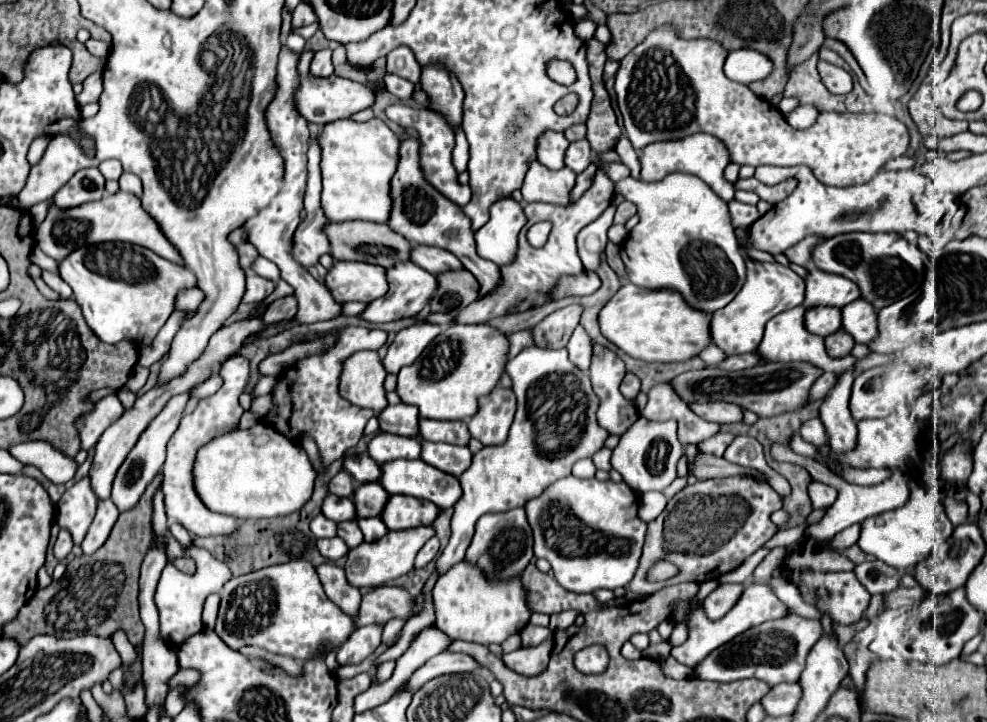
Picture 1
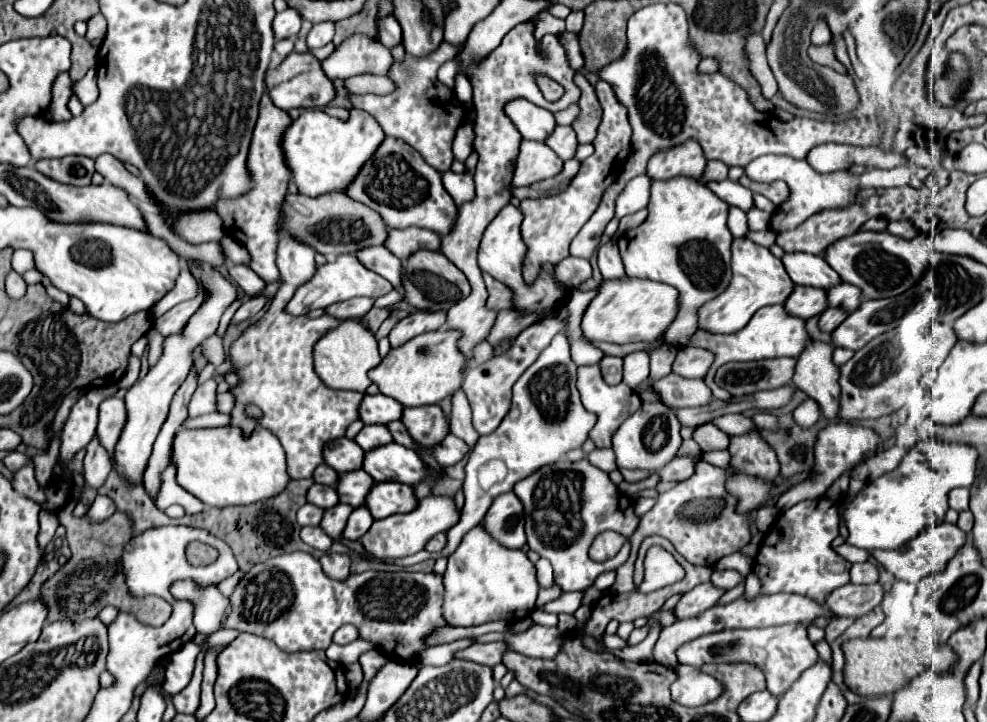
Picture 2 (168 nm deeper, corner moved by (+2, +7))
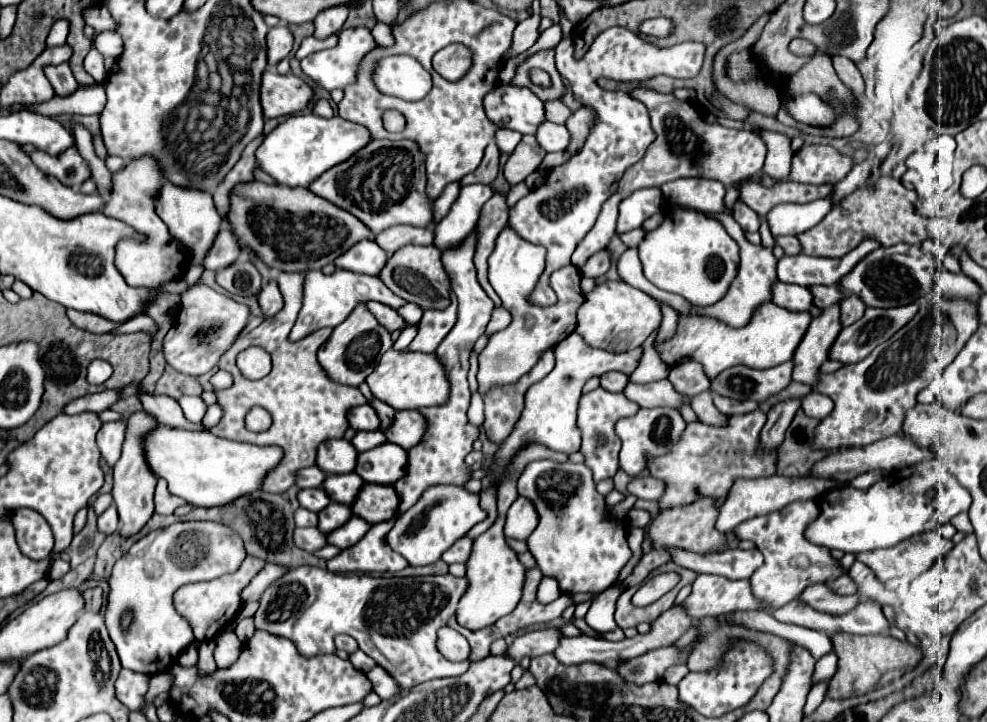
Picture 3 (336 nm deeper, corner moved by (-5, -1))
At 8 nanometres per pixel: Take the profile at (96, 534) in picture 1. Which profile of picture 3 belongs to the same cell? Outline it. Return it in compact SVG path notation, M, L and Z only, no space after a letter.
M111 506L107 508L99 518L97 518L97 528L99 532L103 534L113 534L117 530L117 524L119 524L119 518L117 518L117 508Z

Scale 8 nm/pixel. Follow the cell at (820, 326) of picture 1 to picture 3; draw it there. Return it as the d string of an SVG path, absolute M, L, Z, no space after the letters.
M775 282L771 286L771 302L787 310L809 310L811 308L811 294L807 288L797 284Z

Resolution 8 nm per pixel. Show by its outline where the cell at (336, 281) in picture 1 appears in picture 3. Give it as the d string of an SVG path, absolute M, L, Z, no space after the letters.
M321 270L315 272L307 272L305 274L305 284L303 284L303 308L297 316L295 328L291 330L291 340L301 340L305 336L309 336L311 332L319 330L319 328L335 328L337 324L341 324L351 308L355 308L355 304L359 302L367 302L367 300L375 300L375 302L383 302L391 308L401 308L407 304L407 300L399 298L397 294L393 294L381 280L377 280L377 276L367 276L367 274L357 274L357 272L349 272L349 270L335 270L333 274L325 276Z

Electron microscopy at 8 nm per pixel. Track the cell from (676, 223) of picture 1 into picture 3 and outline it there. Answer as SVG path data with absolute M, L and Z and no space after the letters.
M669 208L665 222L647 232L639 244L639 258L645 278L661 290L673 292L689 300L693 306L711 306L719 302L739 270L739 246L725 228L695 210Z

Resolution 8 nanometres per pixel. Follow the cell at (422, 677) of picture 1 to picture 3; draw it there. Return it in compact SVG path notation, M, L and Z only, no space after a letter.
M541 628L541 630L533 630L533 632L527 632L525 636L519 636L515 638L515 642L509 646L507 654L511 658L515 658L517 662L523 658L523 656L541 656L541 654L547 654L547 652L553 652L557 646L559 646L559 640L563 638L561 630L559 628Z

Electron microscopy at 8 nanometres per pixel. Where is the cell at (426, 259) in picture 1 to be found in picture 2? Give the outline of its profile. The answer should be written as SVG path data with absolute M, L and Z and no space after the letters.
M404 228L404 230L388 230L386 248L396 254L400 260L406 260L418 250L440 250L440 236L432 230L424 228Z

